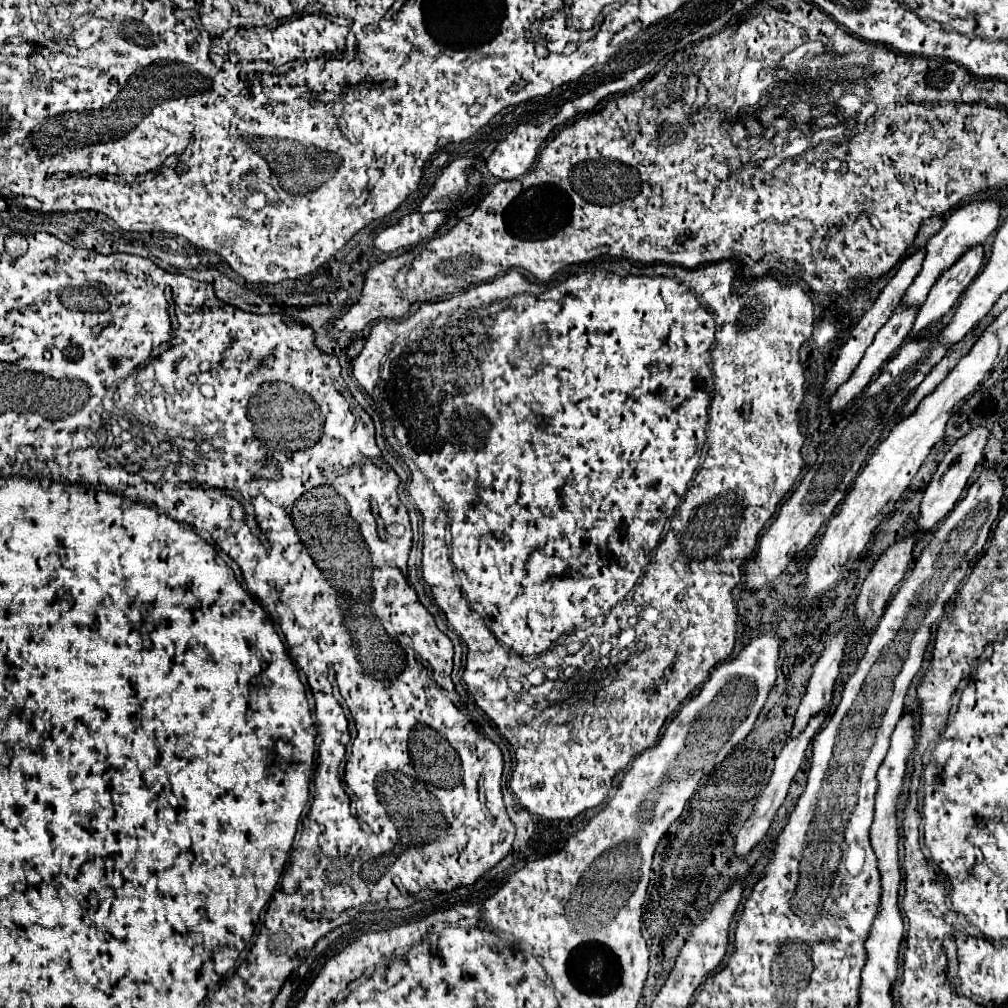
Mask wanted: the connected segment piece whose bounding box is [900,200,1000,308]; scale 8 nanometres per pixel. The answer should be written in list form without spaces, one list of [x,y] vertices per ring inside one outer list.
[[[984,200],[984,202],[970,202],[962,208],[958,208],[944,224],[944,228],[934,234],[928,244],[926,244],[926,256],[922,262],[922,268],[918,272],[918,278],[914,278],[914,284],[910,284],[910,288],[904,292],[900,306],[902,308],[916,308],[922,306],[926,302],[926,296],[930,292],[930,288],[934,286],[934,282],[938,280],[938,276],[950,268],[968,248],[982,244],[996,228],[998,228],[998,216],[1000,216],[1000,204],[996,200]]]

